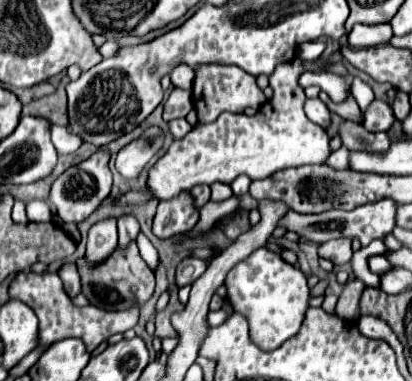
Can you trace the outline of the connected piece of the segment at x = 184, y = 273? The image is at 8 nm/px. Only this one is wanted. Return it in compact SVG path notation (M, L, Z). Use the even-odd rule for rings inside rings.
M193 257L183 259L183 261L177 265L177 269L175 269L175 283L177 283L177 287L191 285L197 277L203 275L205 269L207 269L207 265L205 265L203 259L193 259Z

